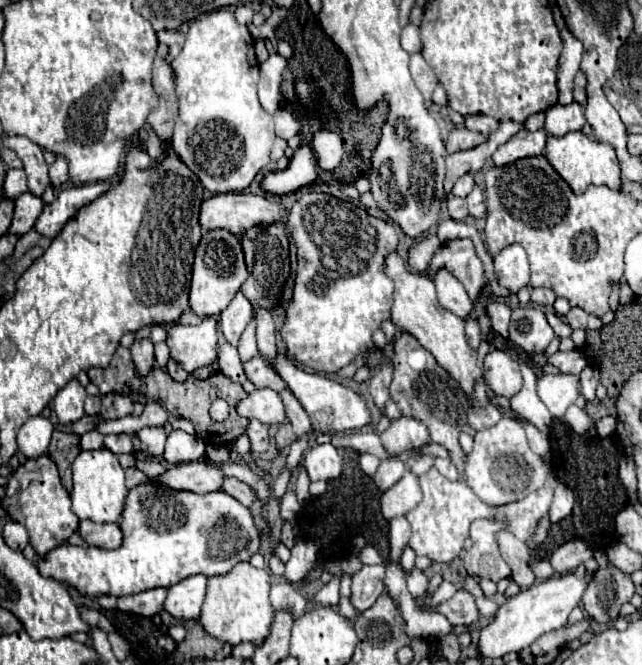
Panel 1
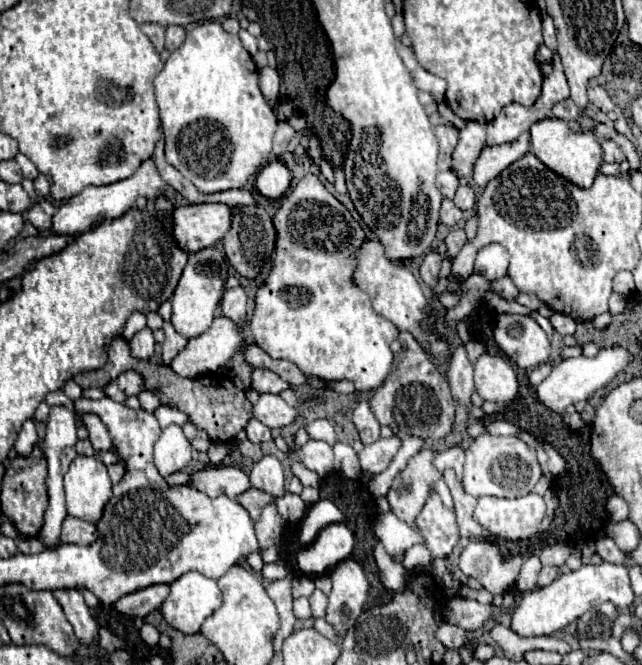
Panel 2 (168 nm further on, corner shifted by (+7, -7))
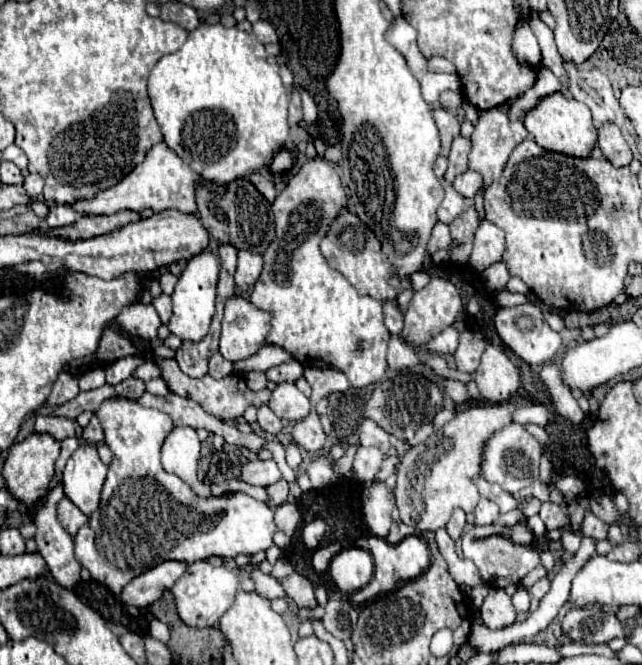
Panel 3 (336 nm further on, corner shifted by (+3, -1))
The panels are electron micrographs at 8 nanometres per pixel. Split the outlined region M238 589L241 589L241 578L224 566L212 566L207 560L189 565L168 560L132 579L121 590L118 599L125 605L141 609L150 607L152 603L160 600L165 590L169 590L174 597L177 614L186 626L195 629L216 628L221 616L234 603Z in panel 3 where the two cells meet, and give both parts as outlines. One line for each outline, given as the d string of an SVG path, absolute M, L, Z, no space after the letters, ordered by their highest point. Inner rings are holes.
M168 560L136 576L121 590L118 599L121 603L138 608L150 607L160 600L165 590L171 591L174 583L182 577L188 564Z
M204 560L187 566L182 577L172 586L171 594L180 620L188 627L203 629L217 627L221 616L234 603L238 589L241 589L241 578L234 572L224 566L212 566L210 561Z

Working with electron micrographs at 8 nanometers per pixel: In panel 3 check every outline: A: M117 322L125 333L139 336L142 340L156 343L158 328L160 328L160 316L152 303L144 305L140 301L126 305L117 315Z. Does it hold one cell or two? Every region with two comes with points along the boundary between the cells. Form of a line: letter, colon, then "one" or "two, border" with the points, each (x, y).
A: one

